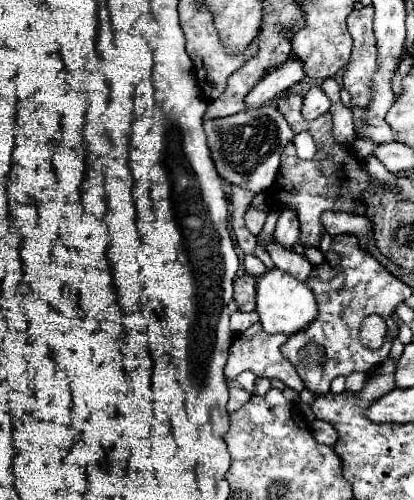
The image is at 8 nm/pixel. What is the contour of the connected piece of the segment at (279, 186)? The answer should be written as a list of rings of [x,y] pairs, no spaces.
[[[287,93],[277,101],[279,113],[287,119],[293,133],[309,131],[317,145],[317,155],[311,161],[303,161],[295,153],[295,145],[289,143],[281,155],[281,167],[277,173],[275,183],[267,189],[265,197],[273,209],[291,209],[297,213],[301,225],[301,245],[303,247],[319,247],[321,235],[325,227],[321,223],[321,215],[325,211],[345,211],[355,213],[359,207],[361,195],[367,191],[375,191],[377,187],[369,181],[373,175],[365,169],[365,165],[353,155],[351,147],[339,143],[333,137],[333,115],[321,115],[319,119],[307,121],[301,115],[303,109],[303,95],[301,93]]]

